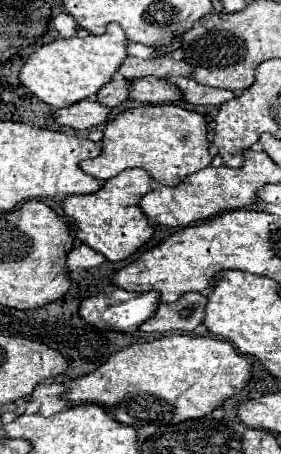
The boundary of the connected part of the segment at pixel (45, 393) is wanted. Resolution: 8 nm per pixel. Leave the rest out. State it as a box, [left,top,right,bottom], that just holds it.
[30,383,68,417]

